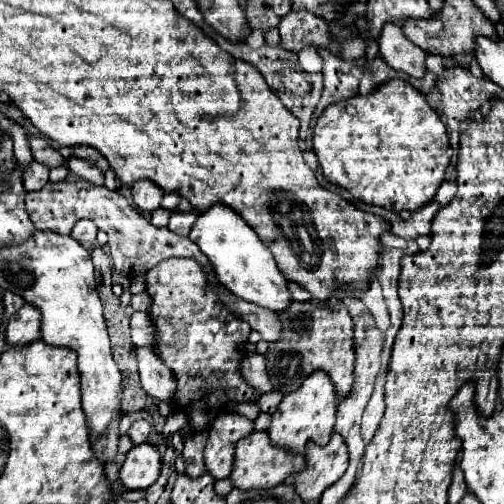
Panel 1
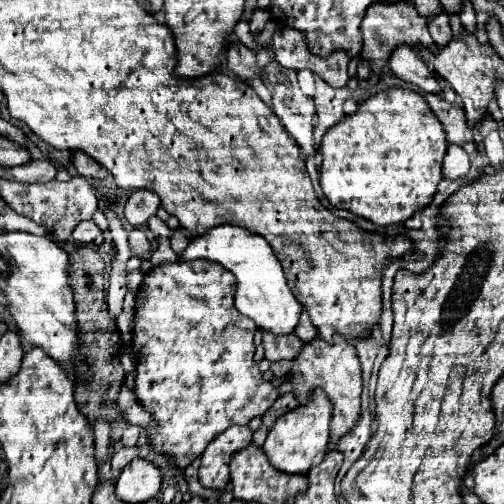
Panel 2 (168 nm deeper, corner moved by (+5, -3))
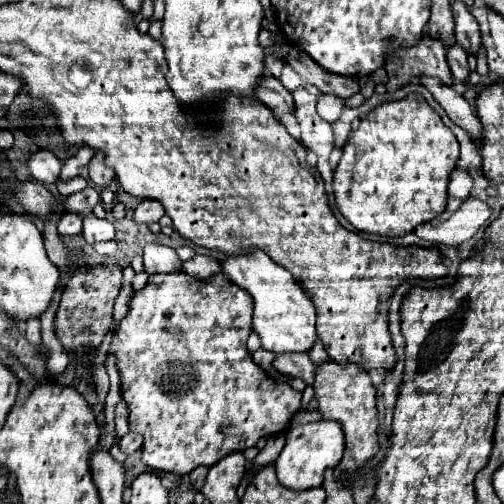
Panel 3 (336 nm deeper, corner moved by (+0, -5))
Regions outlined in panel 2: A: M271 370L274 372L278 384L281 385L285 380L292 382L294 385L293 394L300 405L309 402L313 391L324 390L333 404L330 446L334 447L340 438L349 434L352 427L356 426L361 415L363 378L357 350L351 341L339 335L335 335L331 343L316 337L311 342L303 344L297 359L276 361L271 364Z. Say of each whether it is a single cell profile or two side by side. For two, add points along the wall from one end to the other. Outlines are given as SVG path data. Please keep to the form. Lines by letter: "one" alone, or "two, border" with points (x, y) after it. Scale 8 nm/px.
A: one

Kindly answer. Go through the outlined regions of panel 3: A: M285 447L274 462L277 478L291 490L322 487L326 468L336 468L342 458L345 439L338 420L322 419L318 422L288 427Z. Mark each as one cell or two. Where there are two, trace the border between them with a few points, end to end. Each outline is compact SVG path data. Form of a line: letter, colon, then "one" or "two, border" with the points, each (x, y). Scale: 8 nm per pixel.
A: one

